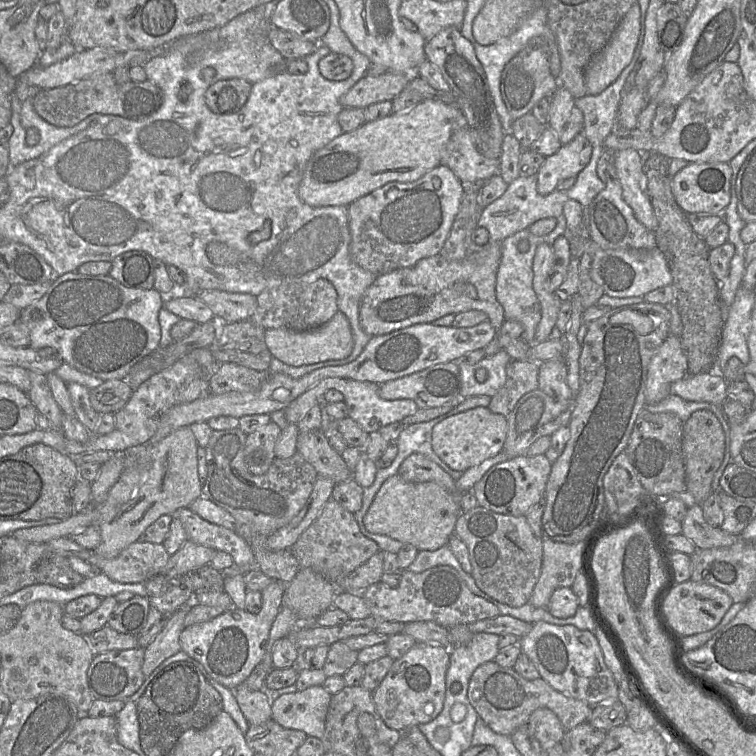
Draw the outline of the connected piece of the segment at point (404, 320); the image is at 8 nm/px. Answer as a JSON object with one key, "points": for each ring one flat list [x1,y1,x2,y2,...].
{"points":[[489,242,480,250,470,253,461,261,447,260,438,255,421,259,414,266,396,269,376,277,361,301,359,320,364,332,380,336,415,324,432,323,448,314,470,310,486,313,488,321,498,331,505,322,505,313,496,297,496,278,501,259,501,243]]}

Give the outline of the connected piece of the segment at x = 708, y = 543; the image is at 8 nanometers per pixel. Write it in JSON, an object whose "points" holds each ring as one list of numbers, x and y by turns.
{"points":[[700,504,689,507,682,523,682,534,687,537,697,549,729,547,738,541,745,541,739,535,725,532,721,527,709,525,703,515]]}

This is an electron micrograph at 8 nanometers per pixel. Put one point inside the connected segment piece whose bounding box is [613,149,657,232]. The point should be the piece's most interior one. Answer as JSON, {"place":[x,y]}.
{"place":[629,162]}

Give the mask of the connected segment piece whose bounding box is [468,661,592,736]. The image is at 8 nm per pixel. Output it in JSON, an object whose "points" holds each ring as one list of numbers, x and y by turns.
{"points":[[495,661,483,663,473,672,468,700,490,729,505,736,511,736,519,727,527,725,531,714,539,708,553,711,566,731,586,722,592,712,592,707,587,703,556,691,541,677,526,680,513,668,501,667]]}

